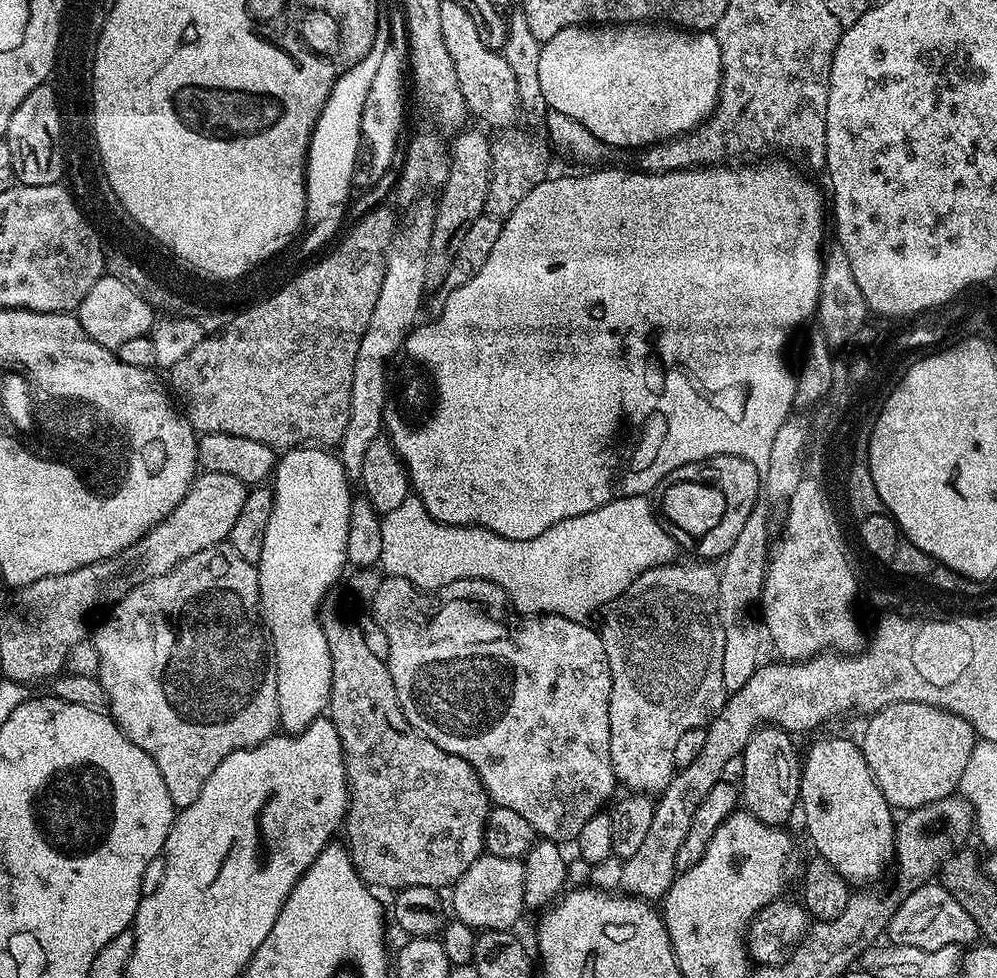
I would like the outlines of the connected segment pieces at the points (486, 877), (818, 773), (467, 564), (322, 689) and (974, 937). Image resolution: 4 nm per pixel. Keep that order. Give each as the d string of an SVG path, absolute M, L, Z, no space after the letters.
M489 854L482 855L473 862L470 870L466 870L466 874L462 874L462 878L458 878L456 883L451 885L451 892L451 911L453 908L456 911L453 912L455 919L466 922L466 926L483 931L509 931L515 929L515 924L519 922L520 915L525 915L526 912L524 906L524 865L519 859L494 857Z
M824 736L808 748L800 769L799 807L804 808L804 828L812 839L815 855L821 856L852 886L868 886L884 872L884 863L894 856L894 809L886 802L859 743L844 736Z
M623 496L617 500L611 500L606 506L598 506L598 510L590 510L590 514L578 514L566 518L562 522L558 522L554 526L550 526L550 530L546 530L542 534L538 534L538 538L530 538L529 540L511 540L510 538L502 538L498 534L494 534L485 528L475 526L461 526L459 524L443 524L434 519L426 510L426 506L418 498L409 498L406 502L402 502L402 506L398 506L398 510L390 510L383 513L382 528L382 554L379 563L384 566L384 572L390 576L398 578L406 578L416 588L425 590L435 590L446 586L450 582L458 582L459 580L488 580L491 584L498 585L506 597L507 603L511 605L515 611L525 616L561 616L562 618L570 618L571 620L587 621L591 612L599 613L615 596L621 596L624 591L632 585L636 576L641 576L646 570L650 570L659 564L670 564L677 559L678 545L676 539L668 533L667 527L654 515L654 508L648 505L650 502L648 496Z
M305 446L287 449L277 459L276 471L270 480L274 498L274 514L270 514L270 526L262 542L262 558L258 565L260 610L264 627L270 637L270 651L276 662L278 682L278 714L280 728L285 733L305 732L310 722L325 715L332 689L330 646L326 646L326 634L320 626L320 609L324 595L336 584L348 564L347 526L354 492L348 489L350 477L345 472L335 451Z
M939 882L918 886L892 910L886 936L891 943L918 946L918 950L942 950L942 946L972 946L981 939L979 926Z

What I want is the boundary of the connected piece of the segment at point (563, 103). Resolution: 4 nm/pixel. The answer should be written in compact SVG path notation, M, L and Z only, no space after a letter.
M633 22L616 27L577 26L558 30L558 34L554 34L554 38L543 41L538 58L538 78L542 82L542 94L548 108L567 114L569 118L574 118L574 122L582 122L582 126L586 126L586 130L590 130L590 134L594 134L594 138L598 138L613 149L636 148L635 150L640 150L647 145L658 144L662 140L672 140L684 132L693 132L698 125L703 124L715 112L722 82L722 50L718 50L718 42L711 31L693 31L689 34L675 26L653 26L648 22Z

